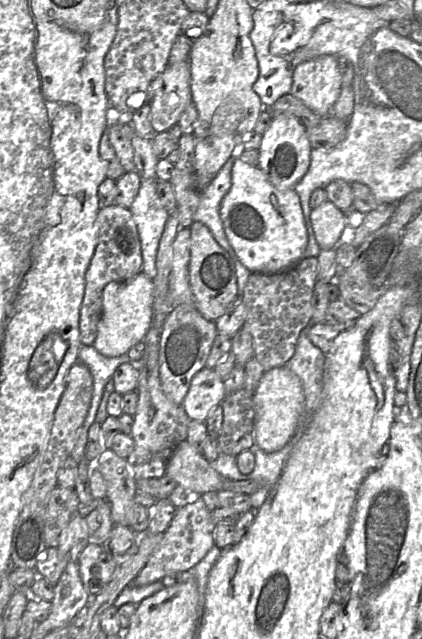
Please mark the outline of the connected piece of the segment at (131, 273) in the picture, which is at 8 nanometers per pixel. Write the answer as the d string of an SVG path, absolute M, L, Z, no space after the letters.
M116 205L98 212L97 244L85 273L85 292L79 311L79 331L82 345L93 345L102 316L102 292L110 282L125 282L142 273L142 253L136 223L129 209Z

